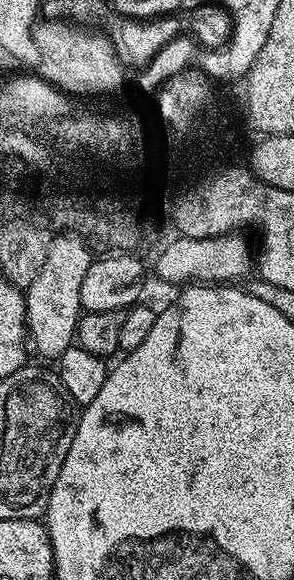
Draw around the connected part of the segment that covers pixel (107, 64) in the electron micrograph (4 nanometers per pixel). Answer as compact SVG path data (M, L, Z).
M41 18L32 28L36 59L41 63L38 75L65 94L75 97L104 95L124 83L126 68L104 35L63 19Z

